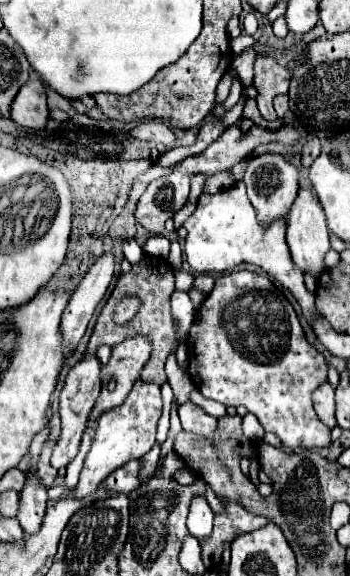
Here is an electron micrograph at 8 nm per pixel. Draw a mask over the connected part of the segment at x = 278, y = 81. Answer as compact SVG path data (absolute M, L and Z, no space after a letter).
M259 54L257 62L255 62L255 78L253 84L259 90L257 96L257 104L259 104L259 112L265 120L277 120L277 114L273 110L273 98L277 94L287 94L289 88L289 78L291 72L285 70L283 66L279 66L273 58Z

